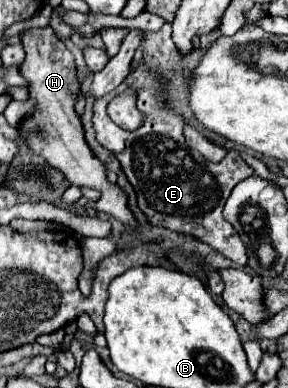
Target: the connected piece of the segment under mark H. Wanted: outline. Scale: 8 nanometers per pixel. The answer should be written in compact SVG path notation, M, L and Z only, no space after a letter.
M52 27L24 31L22 45L26 51L26 59L20 65L20 71L30 81L30 87L28 87L30 97L36 99L38 105L36 105L34 117L26 119L18 133L22 135L26 145L34 149L34 153L44 157L52 169L58 169L60 173L64 173L64 177L72 185L78 185L78 187L86 185L86 187L98 189L102 193L102 197L94 203L98 211L110 213L118 221L136 227L136 219L126 205L126 195L122 193L120 187L116 187L114 183L108 183L102 161L94 159L94 155L90 155L90 149L86 147L80 115L74 111L76 91L80 89L80 83L76 77L72 53L66 49L64 41L60 41L54 35Z

